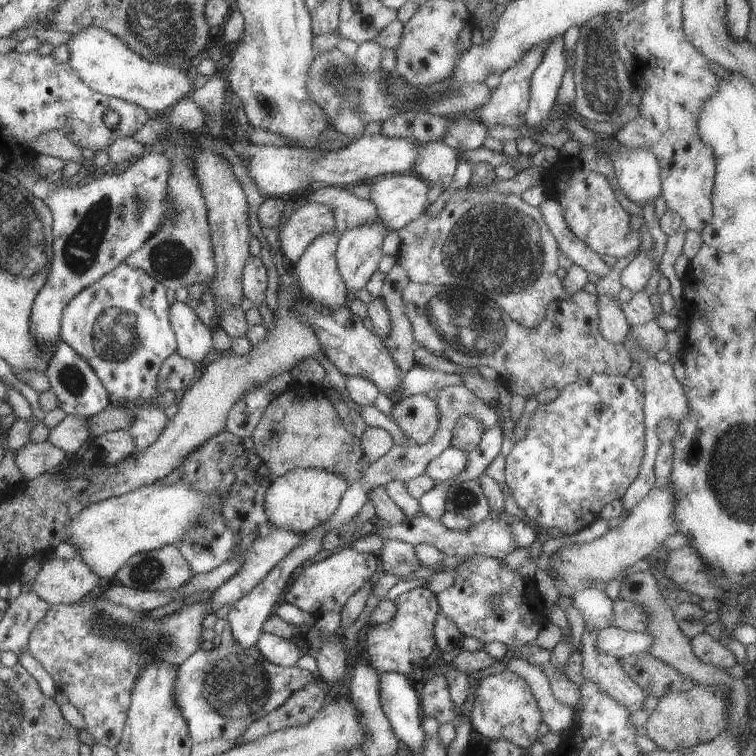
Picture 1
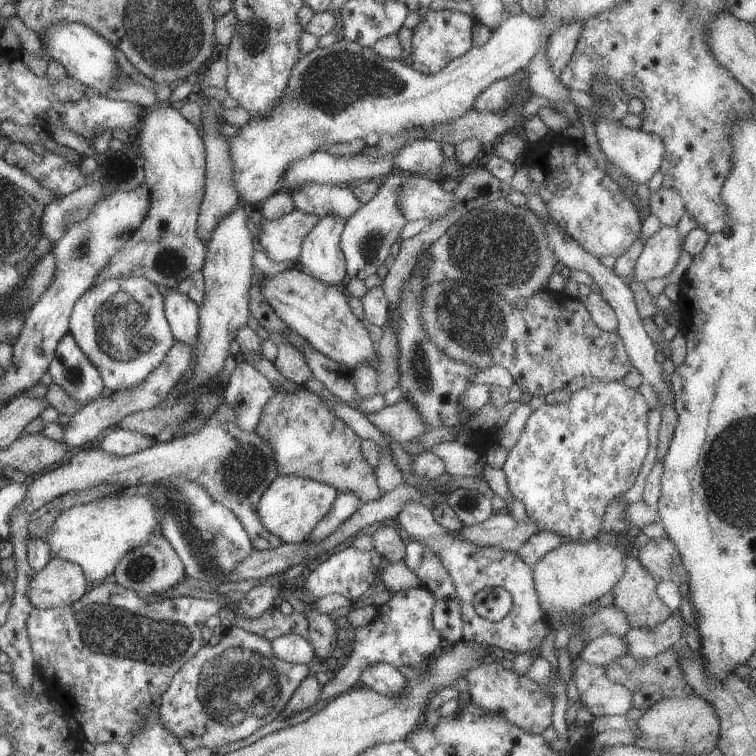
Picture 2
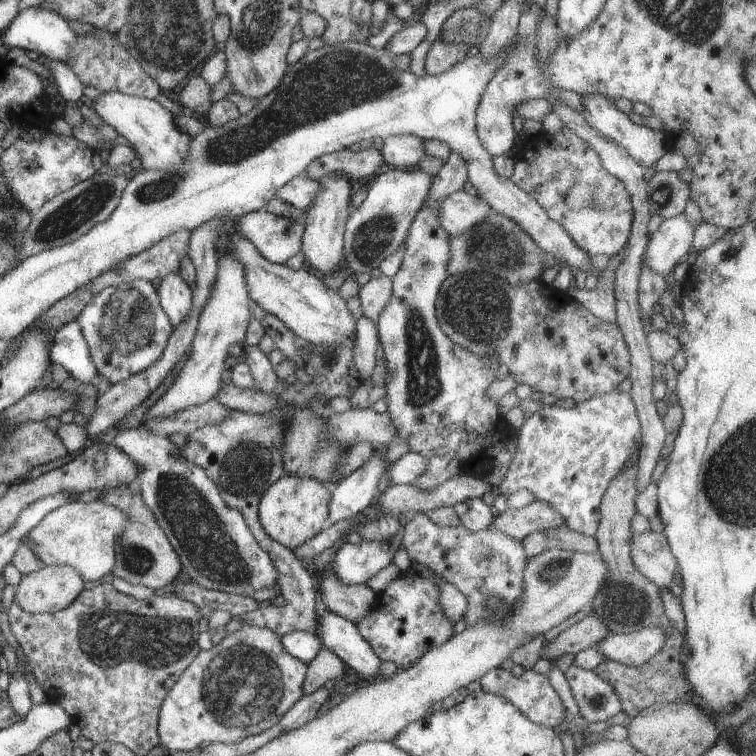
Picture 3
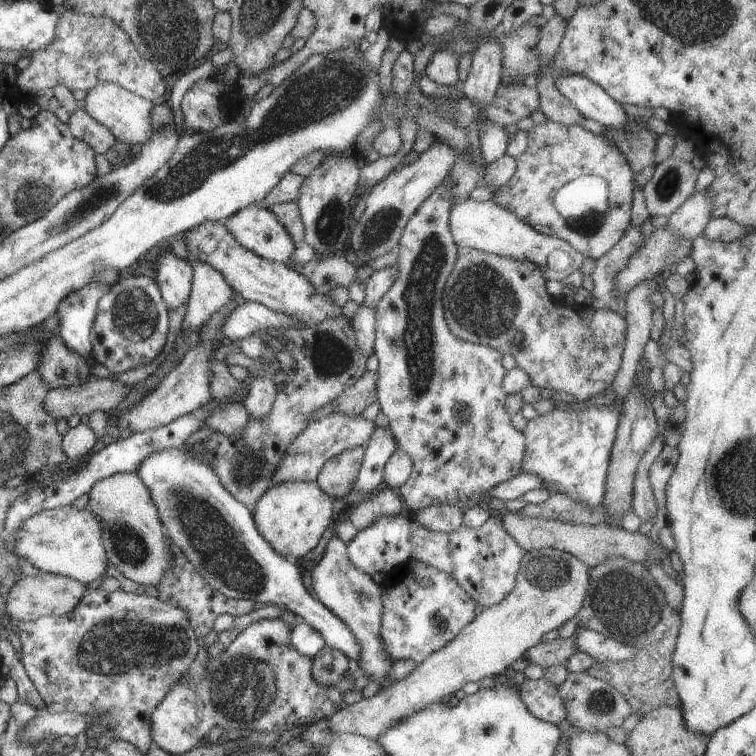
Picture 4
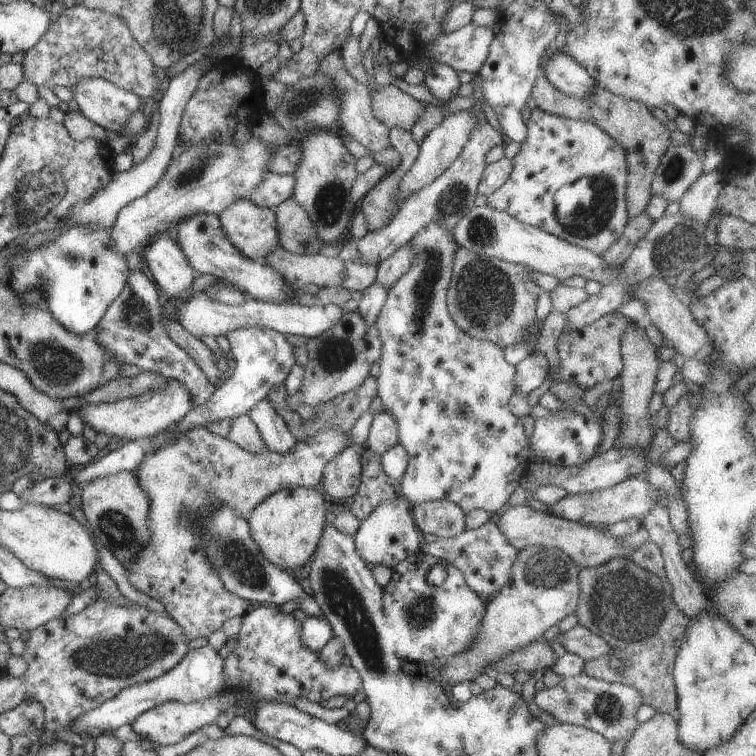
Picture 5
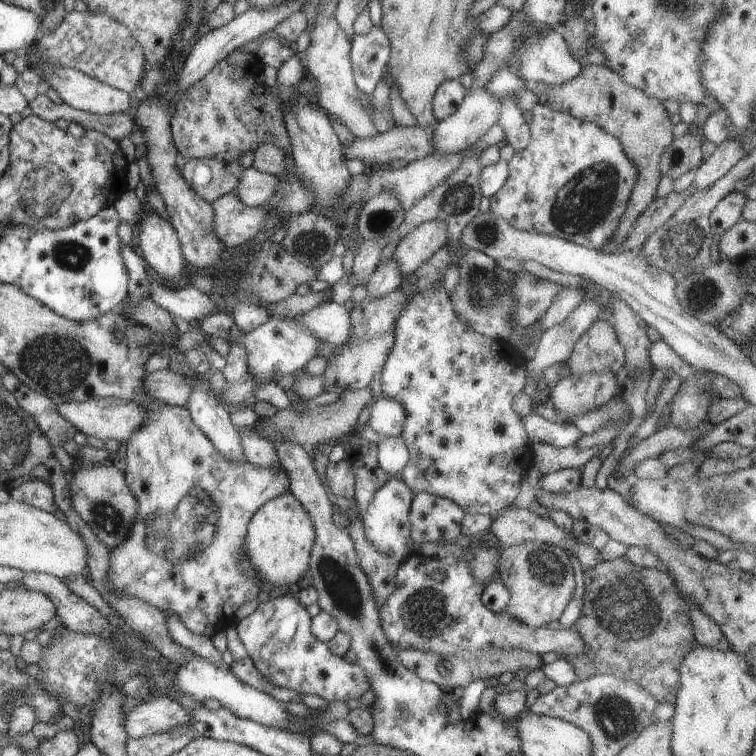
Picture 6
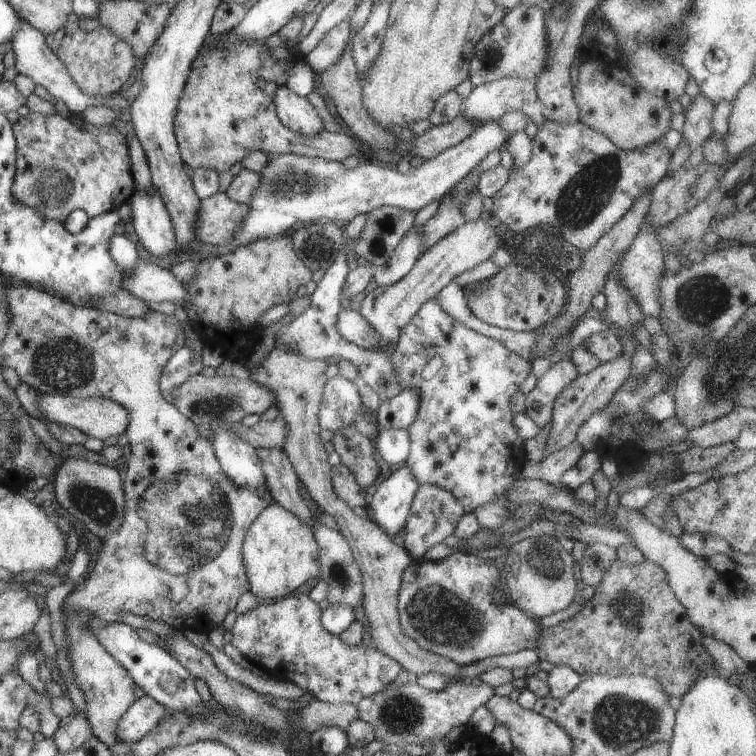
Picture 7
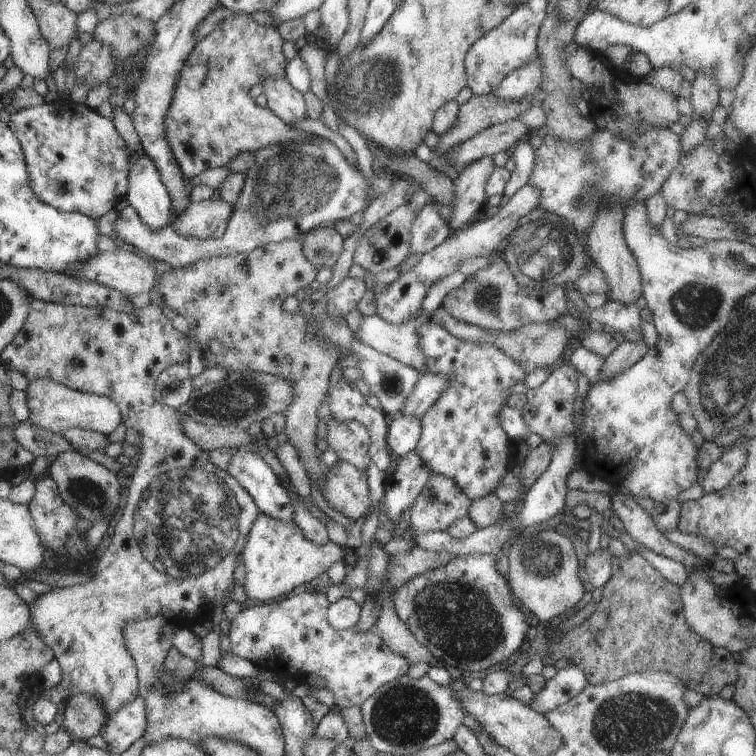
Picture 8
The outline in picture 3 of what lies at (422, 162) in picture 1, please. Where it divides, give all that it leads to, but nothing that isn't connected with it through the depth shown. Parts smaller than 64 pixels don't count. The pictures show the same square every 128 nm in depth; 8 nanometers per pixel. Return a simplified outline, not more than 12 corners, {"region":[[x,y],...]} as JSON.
{"region":[[414,135],[383,139],[383,162],[413,169],[427,155]]}

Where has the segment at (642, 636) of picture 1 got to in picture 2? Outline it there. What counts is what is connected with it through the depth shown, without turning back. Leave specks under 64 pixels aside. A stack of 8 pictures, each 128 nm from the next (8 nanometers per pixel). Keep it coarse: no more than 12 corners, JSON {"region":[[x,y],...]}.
{"region":[[601,634],[579,652],[581,660],[607,665],[625,655],[627,642]]}

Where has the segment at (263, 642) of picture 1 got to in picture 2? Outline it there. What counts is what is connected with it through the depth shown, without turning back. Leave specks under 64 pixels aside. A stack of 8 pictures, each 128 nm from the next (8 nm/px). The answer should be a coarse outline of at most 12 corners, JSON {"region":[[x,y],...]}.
{"region":[[285,634],[270,641],[271,655],[287,664],[309,664],[311,644]]}

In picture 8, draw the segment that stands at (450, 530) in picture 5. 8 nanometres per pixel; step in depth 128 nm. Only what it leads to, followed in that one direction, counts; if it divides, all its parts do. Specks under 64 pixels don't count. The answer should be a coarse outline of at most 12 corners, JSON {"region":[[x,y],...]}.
{"region":[[432,474],[406,512],[412,534],[443,532],[469,504]]}

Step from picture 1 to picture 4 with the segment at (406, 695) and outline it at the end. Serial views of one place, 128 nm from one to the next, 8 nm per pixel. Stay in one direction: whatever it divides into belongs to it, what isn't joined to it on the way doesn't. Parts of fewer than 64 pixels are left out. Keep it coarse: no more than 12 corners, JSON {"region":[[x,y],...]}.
{"region":[[181,447],[135,473],[171,542],[212,589],[284,604],[358,660],[250,510]]}

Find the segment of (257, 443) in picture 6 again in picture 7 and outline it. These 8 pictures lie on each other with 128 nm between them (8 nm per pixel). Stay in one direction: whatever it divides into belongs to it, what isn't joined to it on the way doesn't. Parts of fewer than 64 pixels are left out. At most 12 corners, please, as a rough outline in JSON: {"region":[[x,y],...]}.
{"region":[[257,448],[272,501],[303,524],[313,520],[281,449]]}

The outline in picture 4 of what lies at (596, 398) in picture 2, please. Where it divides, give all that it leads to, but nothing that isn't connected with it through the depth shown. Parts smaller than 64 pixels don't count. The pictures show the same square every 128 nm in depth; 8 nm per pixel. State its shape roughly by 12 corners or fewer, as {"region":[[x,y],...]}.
{"region":[[621,404],[527,421],[519,472],[602,502]]}

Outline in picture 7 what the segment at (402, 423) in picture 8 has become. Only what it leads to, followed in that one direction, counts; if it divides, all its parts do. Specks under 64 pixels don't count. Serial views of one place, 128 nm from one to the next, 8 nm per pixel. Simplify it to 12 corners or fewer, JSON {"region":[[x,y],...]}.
{"region":[[379,429],[372,443],[378,460],[404,463],[406,429]]}

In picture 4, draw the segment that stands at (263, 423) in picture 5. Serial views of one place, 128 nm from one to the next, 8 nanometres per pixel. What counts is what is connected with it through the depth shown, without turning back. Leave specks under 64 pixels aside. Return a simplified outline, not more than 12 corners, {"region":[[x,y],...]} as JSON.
{"region":[[270,375],[249,380],[241,404],[250,418],[269,414],[278,393]]}

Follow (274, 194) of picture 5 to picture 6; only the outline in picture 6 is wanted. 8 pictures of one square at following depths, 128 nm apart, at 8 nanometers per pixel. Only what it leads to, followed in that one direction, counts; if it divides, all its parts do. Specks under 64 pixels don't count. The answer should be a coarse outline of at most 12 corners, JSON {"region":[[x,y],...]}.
{"region":[[242,170],[233,194],[245,206],[266,206],[275,175]]}

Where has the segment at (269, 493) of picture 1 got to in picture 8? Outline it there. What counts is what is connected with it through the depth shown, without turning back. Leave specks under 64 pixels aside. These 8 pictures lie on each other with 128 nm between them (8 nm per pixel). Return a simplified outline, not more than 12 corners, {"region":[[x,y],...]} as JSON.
{"region":[[260,513],[241,550],[248,599],[267,603],[341,561]]}

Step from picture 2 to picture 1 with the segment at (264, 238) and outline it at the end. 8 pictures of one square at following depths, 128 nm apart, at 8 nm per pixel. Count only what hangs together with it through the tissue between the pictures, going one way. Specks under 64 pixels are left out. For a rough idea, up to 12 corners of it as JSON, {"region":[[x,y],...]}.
{"region":[[331,206],[295,208],[273,249],[295,264],[319,234],[335,231]]}

